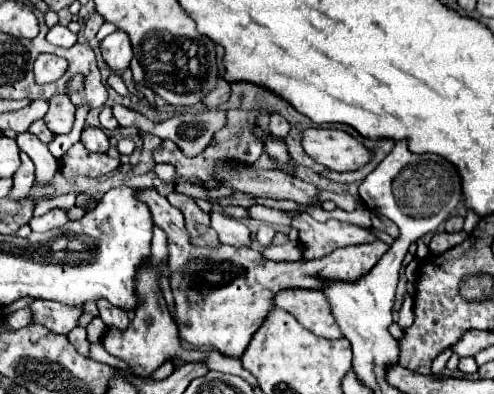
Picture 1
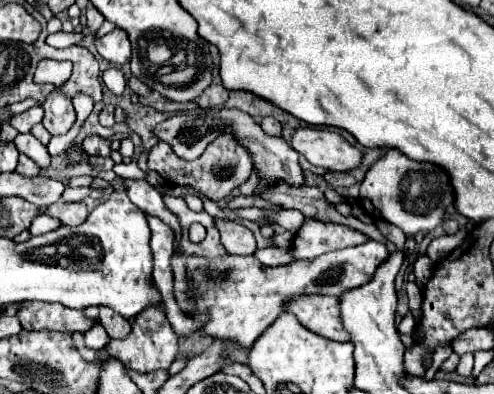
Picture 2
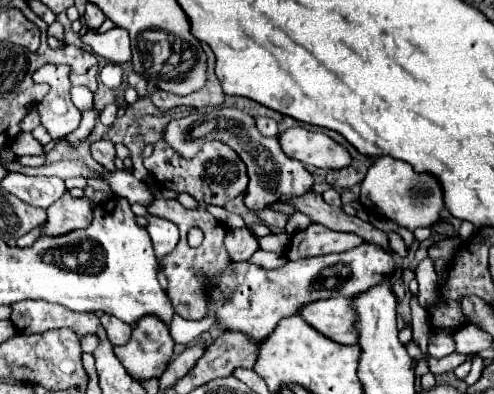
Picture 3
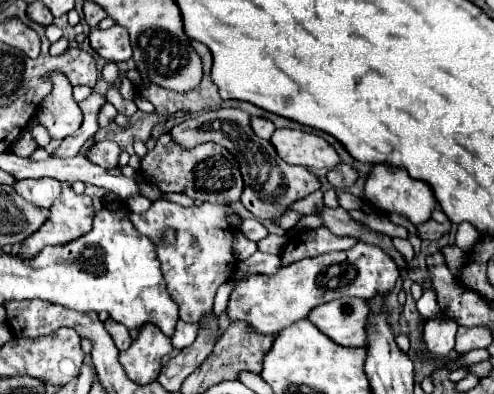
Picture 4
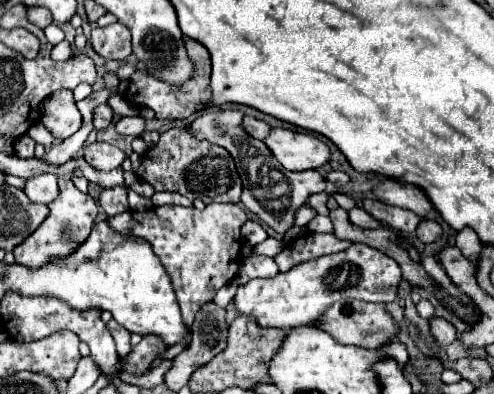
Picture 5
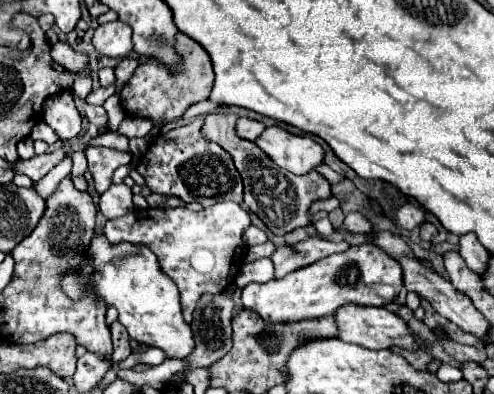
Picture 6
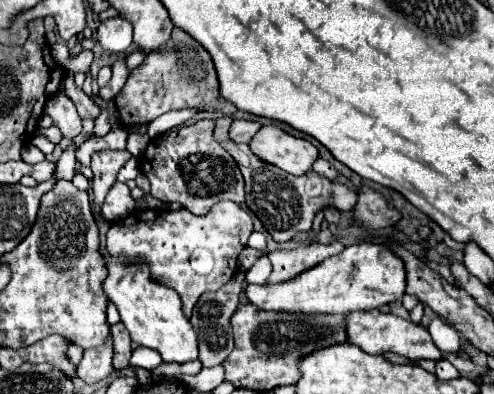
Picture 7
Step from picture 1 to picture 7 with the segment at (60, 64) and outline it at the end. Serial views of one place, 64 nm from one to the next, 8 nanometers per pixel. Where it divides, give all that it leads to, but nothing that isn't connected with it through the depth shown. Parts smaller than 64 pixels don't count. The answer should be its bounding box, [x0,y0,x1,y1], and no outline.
[44,92,82,140]

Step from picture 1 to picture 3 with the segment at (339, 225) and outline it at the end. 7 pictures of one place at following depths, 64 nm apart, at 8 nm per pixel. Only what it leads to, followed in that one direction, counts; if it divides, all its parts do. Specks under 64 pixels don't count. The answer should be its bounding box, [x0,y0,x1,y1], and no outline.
[286,224,364,260]

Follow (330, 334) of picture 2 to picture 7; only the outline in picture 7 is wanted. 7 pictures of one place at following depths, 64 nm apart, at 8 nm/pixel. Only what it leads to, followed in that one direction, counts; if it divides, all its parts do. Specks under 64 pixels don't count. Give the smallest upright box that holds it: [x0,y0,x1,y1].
[346,310,440,360]

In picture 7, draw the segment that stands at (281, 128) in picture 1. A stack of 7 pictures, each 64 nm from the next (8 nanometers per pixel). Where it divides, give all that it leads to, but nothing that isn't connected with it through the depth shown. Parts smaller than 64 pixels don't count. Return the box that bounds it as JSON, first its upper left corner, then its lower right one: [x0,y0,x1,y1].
[230,120,262,142]

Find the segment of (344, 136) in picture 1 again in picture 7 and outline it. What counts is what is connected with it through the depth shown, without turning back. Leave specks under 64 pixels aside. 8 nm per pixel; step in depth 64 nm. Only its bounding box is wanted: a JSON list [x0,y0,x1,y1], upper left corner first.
[250,126,318,176]

